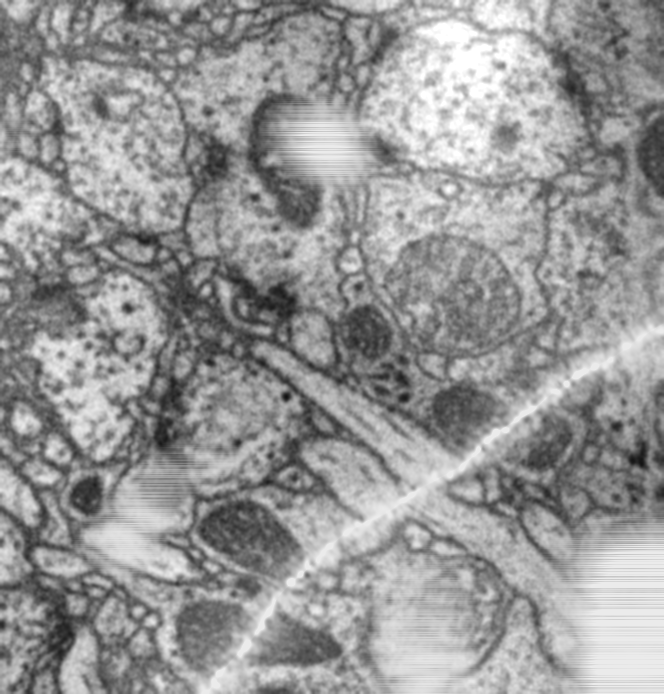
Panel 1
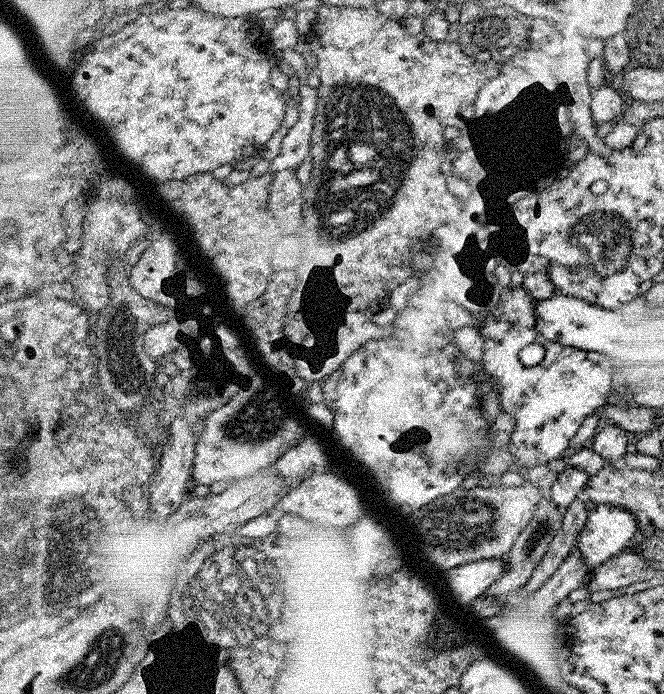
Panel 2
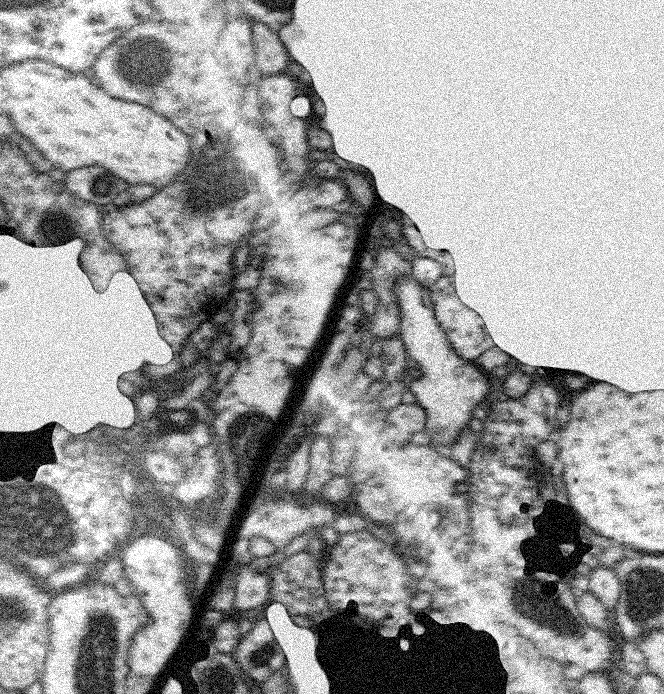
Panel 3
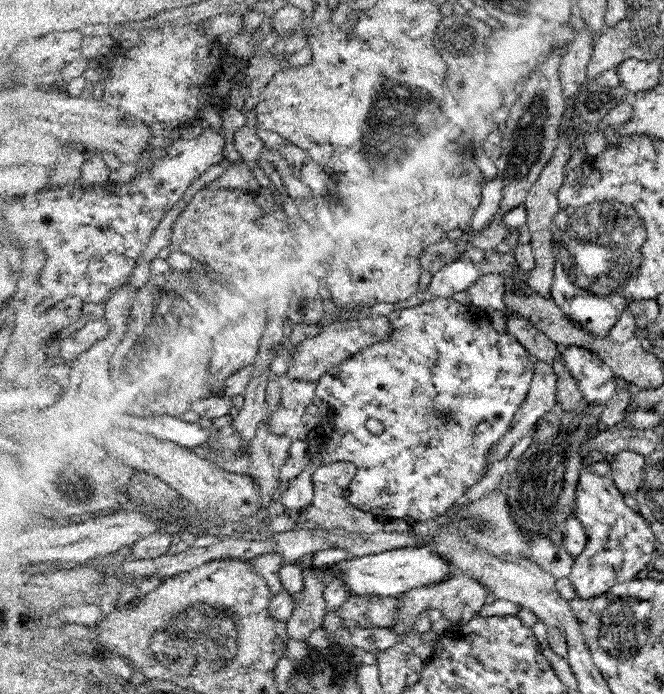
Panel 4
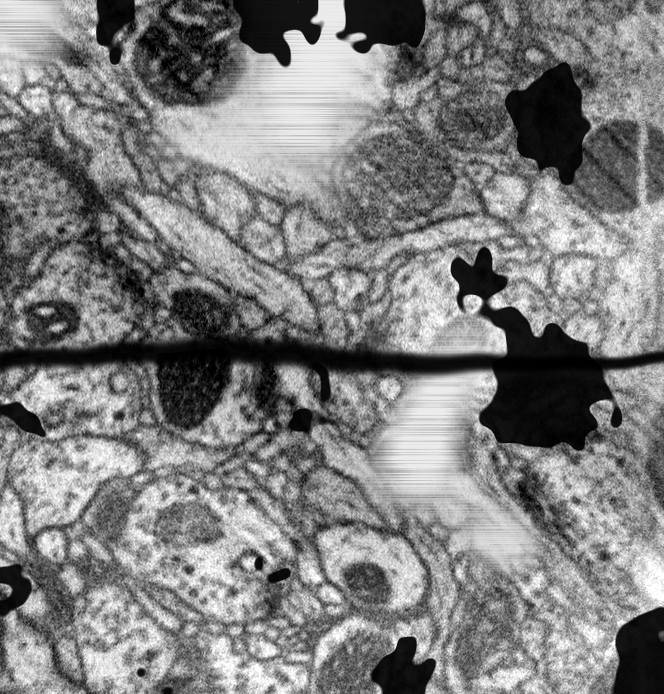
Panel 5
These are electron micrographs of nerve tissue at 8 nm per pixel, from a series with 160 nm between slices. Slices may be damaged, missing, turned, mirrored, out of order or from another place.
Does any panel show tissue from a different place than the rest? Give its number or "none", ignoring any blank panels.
3

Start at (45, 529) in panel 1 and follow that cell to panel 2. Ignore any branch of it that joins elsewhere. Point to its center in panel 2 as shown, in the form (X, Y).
(568, 578)

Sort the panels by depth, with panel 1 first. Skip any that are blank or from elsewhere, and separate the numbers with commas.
1, 2, 4, 5

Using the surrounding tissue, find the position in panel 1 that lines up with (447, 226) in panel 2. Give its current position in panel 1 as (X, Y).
(210, 237)

